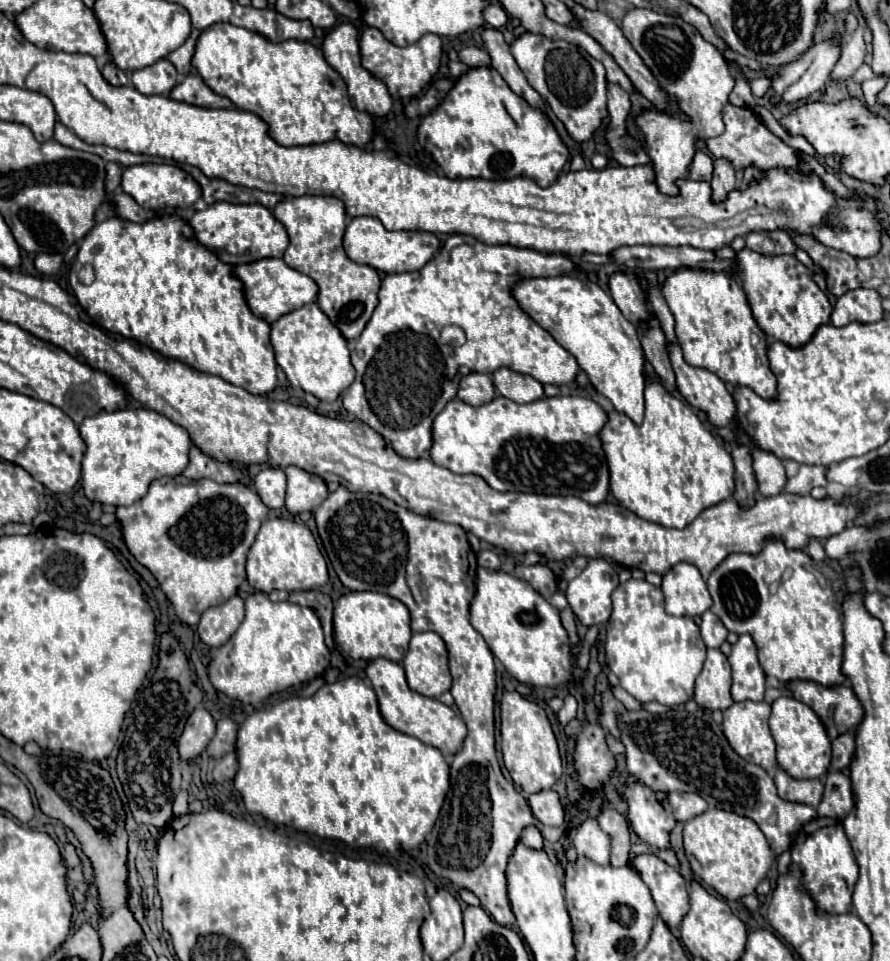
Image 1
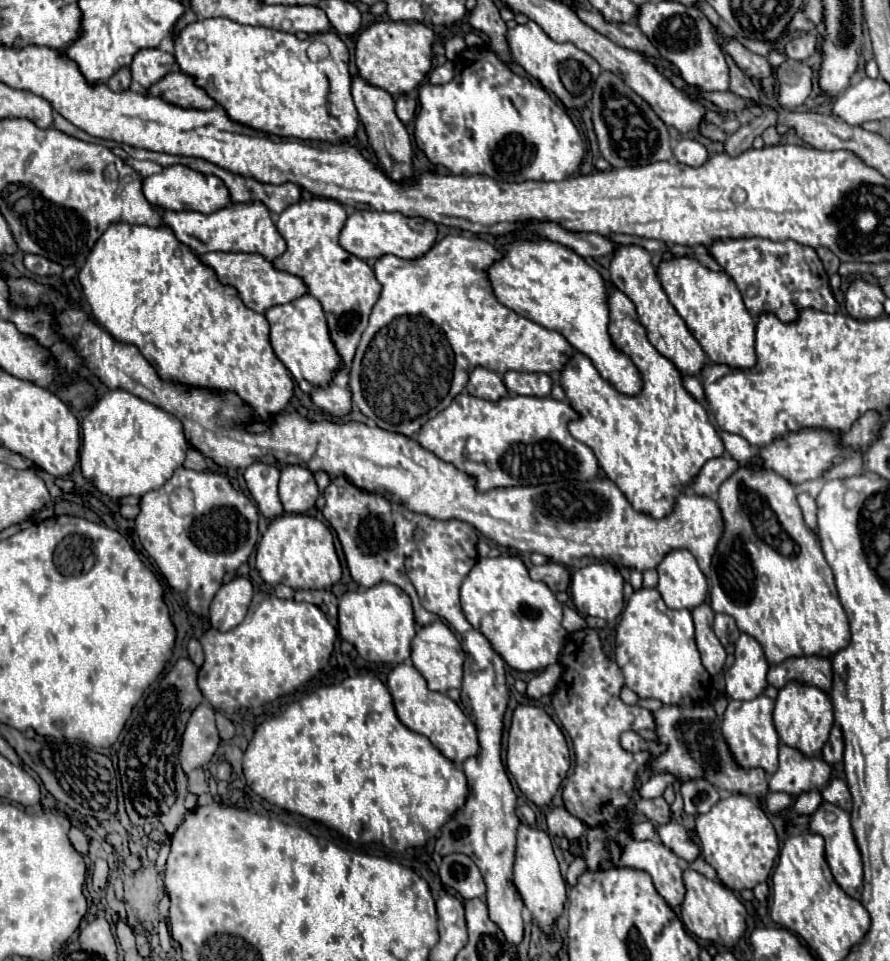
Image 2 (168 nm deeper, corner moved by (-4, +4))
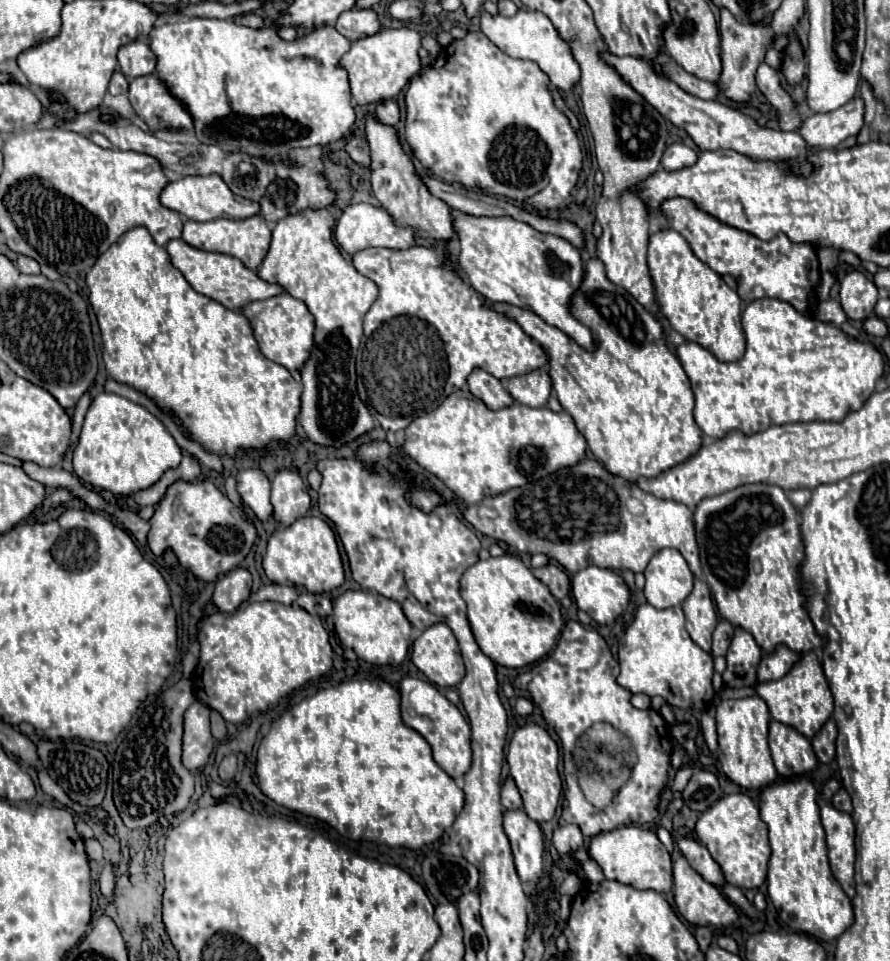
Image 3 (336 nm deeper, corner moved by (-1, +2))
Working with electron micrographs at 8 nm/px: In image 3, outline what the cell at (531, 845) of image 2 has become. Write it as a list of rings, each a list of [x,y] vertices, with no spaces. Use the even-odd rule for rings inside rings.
[[[524,811],[504,813],[504,831],[512,845],[514,865],[524,883],[538,883],[544,871],[544,835],[536,821]]]

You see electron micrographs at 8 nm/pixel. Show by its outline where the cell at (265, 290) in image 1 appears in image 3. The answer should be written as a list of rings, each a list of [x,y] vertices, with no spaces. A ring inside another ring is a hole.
[[[172,239],[166,245],[166,251],[172,259],[172,265],[176,269],[182,271],[182,275],[186,277],[186,281],[198,291],[204,293],[208,297],[212,297],[214,301],[222,303],[226,309],[232,311],[240,311],[244,309],[248,303],[252,301],[260,301],[260,299],[270,299],[276,297],[280,293],[284,293],[284,289],[276,283],[268,283],[264,279],[258,277],[256,271],[248,269],[240,259],[232,257],[232,255],[224,255],[224,253],[208,253],[208,251],[200,251],[196,247],[190,247],[188,243],[184,243],[182,239]]]

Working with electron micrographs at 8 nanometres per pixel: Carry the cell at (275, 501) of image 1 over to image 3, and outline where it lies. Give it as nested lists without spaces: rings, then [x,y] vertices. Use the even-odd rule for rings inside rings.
[[[242,469],[236,475],[238,493],[242,501],[254,511],[254,515],[264,523],[272,517],[274,507],[270,503],[270,481],[260,469]]]

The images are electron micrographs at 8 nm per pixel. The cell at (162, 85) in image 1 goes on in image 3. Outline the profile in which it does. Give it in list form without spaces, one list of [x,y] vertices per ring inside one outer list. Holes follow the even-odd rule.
[[[134,41],[118,51],[118,63],[122,73],[130,79],[150,75],[156,69],[156,55],[152,53],[150,45],[144,41]]]

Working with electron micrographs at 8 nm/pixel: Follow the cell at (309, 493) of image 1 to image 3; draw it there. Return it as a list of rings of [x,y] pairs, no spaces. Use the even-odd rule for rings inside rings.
[[[284,469],[274,477],[272,505],[274,505],[274,517],[282,525],[290,525],[308,513],[310,495],[308,495],[298,471]]]

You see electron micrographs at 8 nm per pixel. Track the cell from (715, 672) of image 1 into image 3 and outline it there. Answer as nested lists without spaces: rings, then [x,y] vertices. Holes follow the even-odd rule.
[[[694,579],[694,591],[682,603],[686,615],[686,631],[696,645],[700,645],[706,653],[710,653],[712,631],[716,627],[716,611],[710,597],[710,589],[704,581]]]

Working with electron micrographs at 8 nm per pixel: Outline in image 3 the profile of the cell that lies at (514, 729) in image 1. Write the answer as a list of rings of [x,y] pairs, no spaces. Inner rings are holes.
[[[526,723],[514,731],[514,735],[510,739],[506,761],[510,767],[510,775],[516,781],[516,787],[522,795],[524,811],[528,813],[530,819],[534,819],[538,823],[550,821],[554,817],[560,795],[562,795],[562,779],[558,773],[558,759],[560,759],[558,743],[538,723]]]

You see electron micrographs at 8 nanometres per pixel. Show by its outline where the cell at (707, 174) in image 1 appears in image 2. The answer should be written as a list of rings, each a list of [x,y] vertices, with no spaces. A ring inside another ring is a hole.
[[[681,139],[675,149],[673,149],[673,155],[679,163],[683,165],[689,165],[689,167],[699,167],[703,165],[707,159],[709,159],[709,153],[705,149],[705,145],[693,141],[693,139]]]

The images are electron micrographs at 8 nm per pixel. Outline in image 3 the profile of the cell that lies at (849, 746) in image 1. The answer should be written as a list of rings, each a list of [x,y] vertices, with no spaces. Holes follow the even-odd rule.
[[[830,719],[822,727],[822,731],[818,735],[814,735],[814,739],[812,739],[812,747],[814,747],[814,753],[820,763],[830,763],[834,759],[834,755],[836,755],[834,743],[836,743],[836,725]]]

